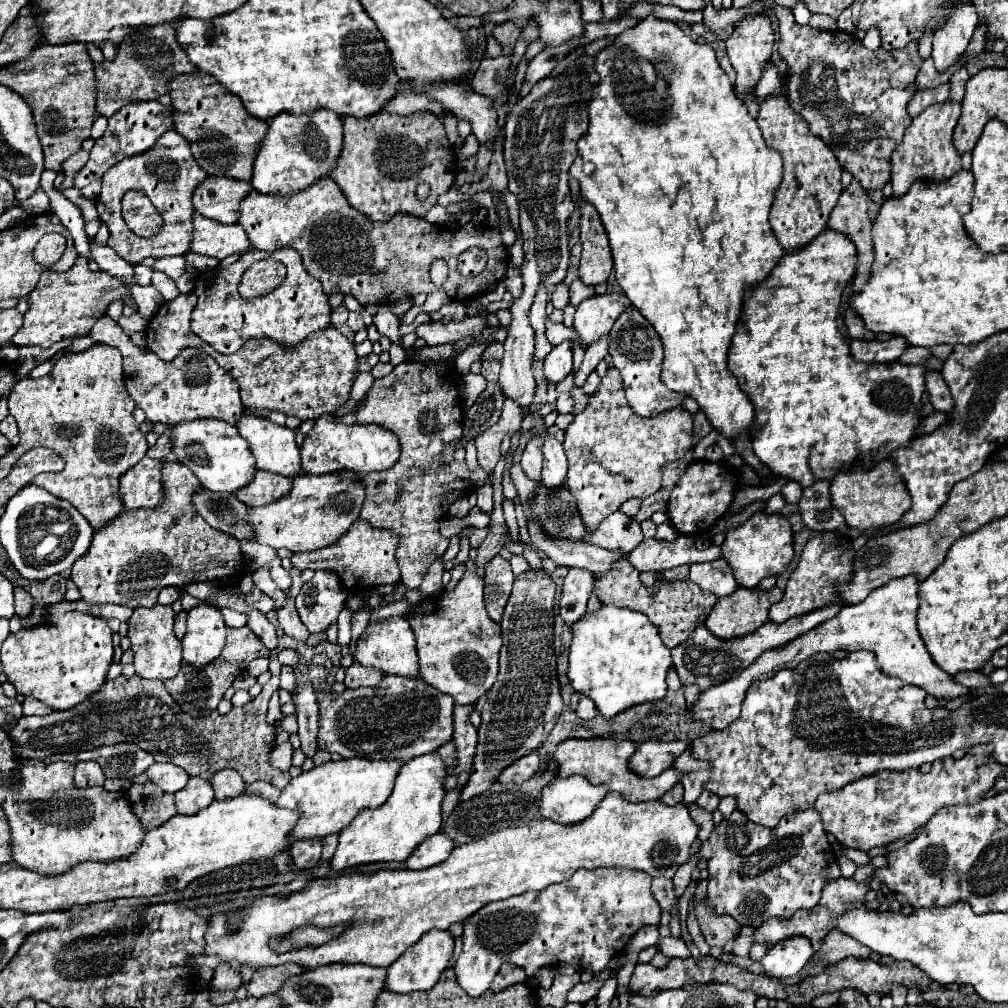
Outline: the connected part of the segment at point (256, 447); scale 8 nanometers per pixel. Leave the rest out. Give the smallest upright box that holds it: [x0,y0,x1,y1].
[238,415,302,479]

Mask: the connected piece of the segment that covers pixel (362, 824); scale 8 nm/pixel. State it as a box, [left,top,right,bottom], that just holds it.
[330,753,448,871]

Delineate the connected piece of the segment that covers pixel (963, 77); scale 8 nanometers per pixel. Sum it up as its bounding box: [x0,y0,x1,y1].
[950,67,970,101]

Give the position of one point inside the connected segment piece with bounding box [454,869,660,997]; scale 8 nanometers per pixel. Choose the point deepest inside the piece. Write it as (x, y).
(581, 922)

